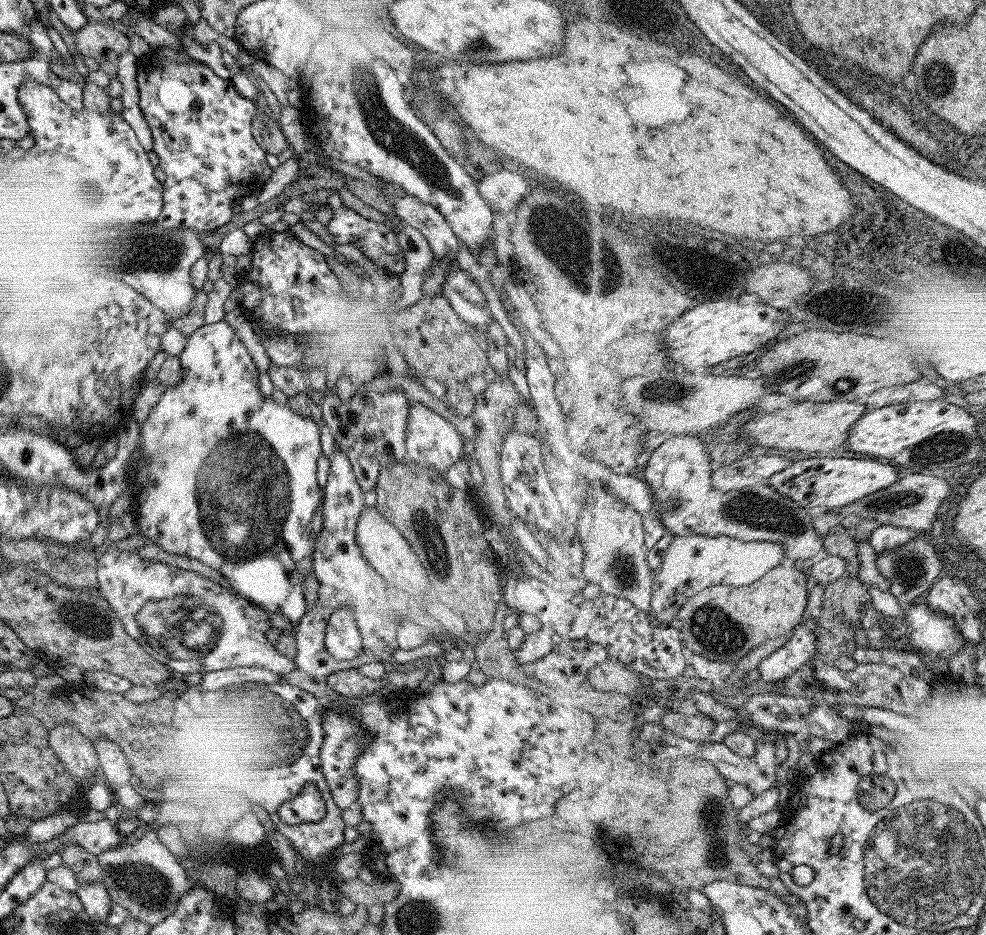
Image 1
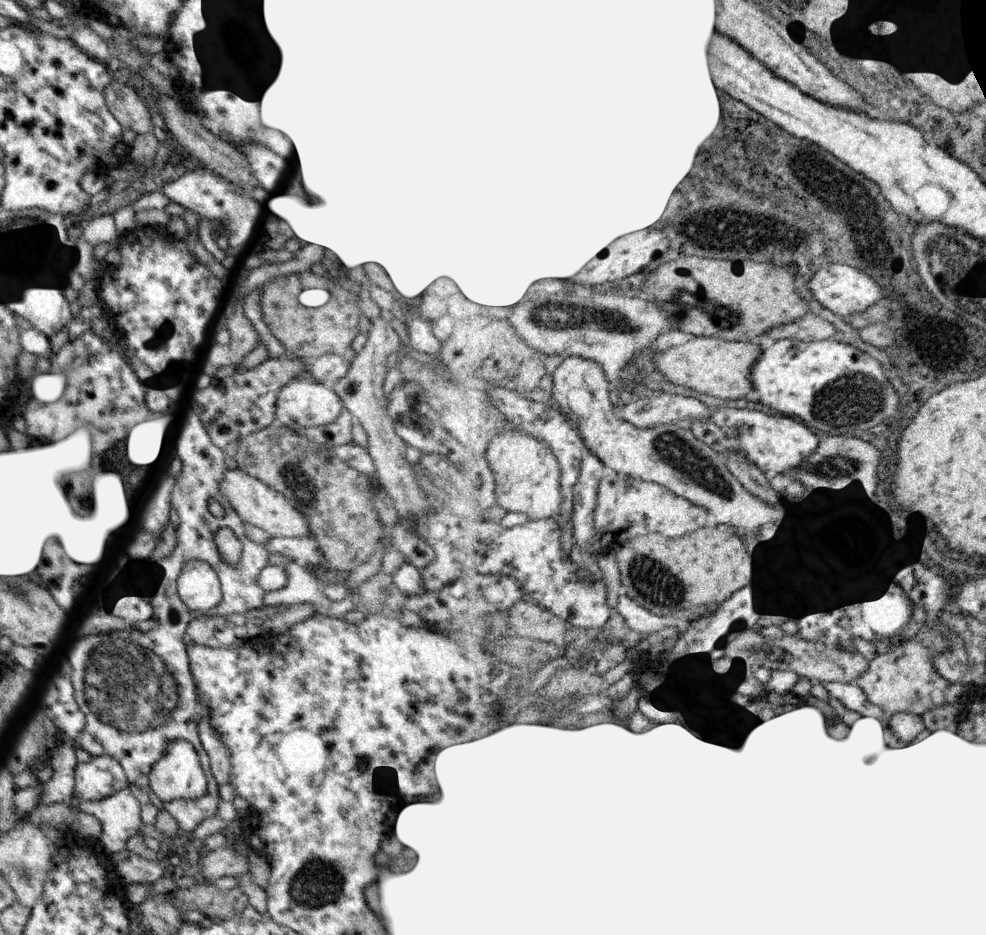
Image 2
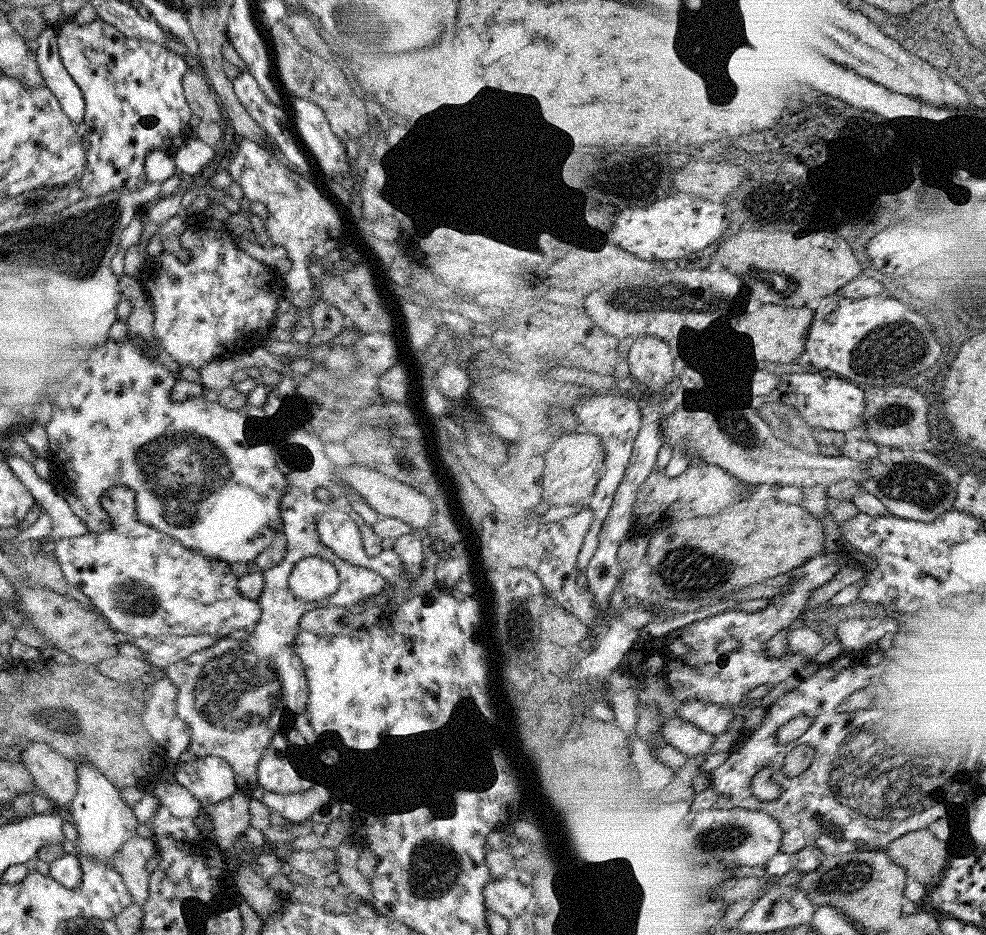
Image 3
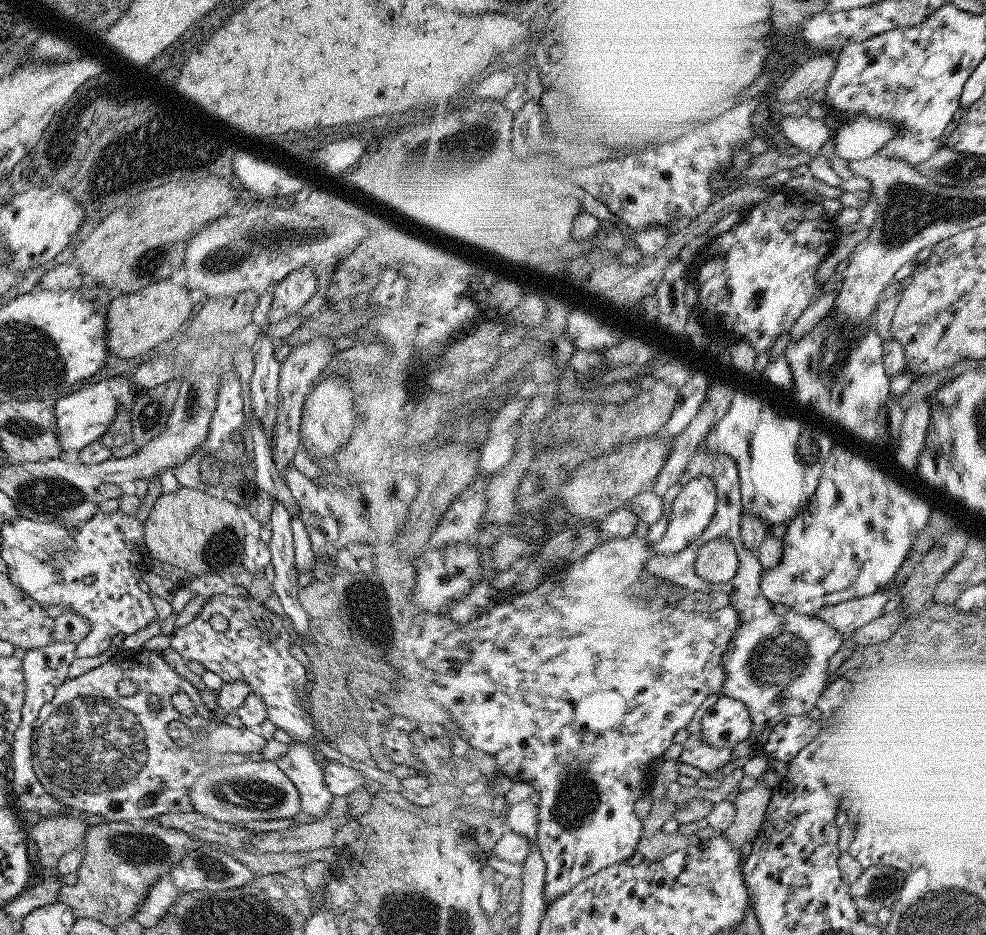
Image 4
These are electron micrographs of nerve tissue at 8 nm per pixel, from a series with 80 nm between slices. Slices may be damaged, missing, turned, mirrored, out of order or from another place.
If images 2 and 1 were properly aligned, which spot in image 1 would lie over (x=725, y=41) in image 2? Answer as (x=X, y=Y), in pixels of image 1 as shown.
(x=868, y=123)

